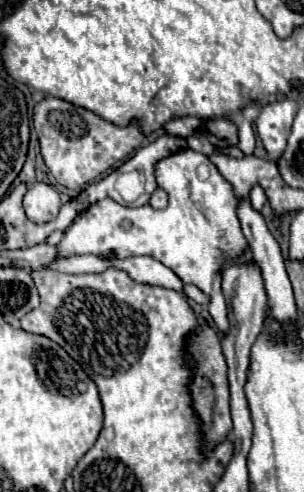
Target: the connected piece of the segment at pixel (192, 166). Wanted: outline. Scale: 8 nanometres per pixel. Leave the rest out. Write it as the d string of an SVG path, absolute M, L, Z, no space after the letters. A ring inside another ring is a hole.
M182 149L156 163L156 181L168 193L166 209L122 207L112 199L102 199L90 205L66 229L62 241L56 245L56 257L96 255L96 257L132 257L150 255L170 267L184 283L196 285L210 297L208 313L220 335L228 333L228 305L220 293L222 271L228 261L244 257L248 243L240 233L240 219L236 205L240 203L232 187L218 173L216 165L202 153Z

